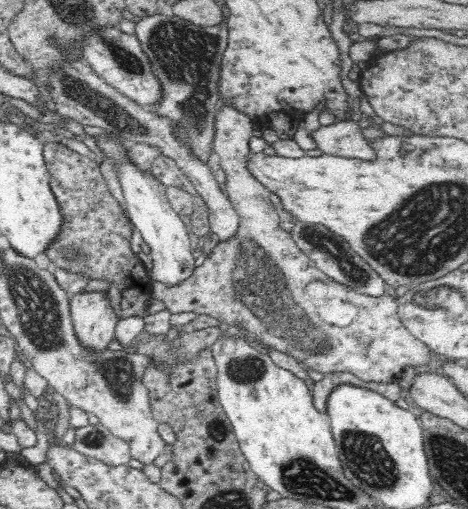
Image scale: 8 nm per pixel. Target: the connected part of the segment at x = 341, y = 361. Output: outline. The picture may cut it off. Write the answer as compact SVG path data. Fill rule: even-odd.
M222 106L215 116L214 127L212 152L218 154L219 164L228 174L223 187L238 213L238 230L230 238L219 240L218 244L212 248L210 255L203 258L201 266L198 266L194 274L182 285L171 289L161 282L152 280L149 284L149 298L162 302L171 314L194 311L198 315L207 314L217 318L220 322L229 324L231 331L237 332L258 347L265 350L273 348L278 352L291 355L308 368L321 371L322 374L350 373L360 381L386 385L402 378L402 374L408 368L416 370L416 368L424 368L436 363L433 350L425 342L410 334L404 326L398 315L398 298L392 292L374 298L358 294L352 290L352 287L334 282L315 267L313 260L294 242L290 232L286 232L280 226L280 210L276 210L276 206L272 203L270 192L245 167L245 156L251 152L248 144L253 134L253 124L250 123L250 119L237 110ZM338 300L350 302L356 308L356 316L358 316L358 308L362 308L360 316L362 316L362 328L366 328L366 332L358 332L360 326L334 326L322 320L319 302L338 302ZM320 326L324 326L330 332L332 332L330 326L334 326L336 334L342 334L342 330L346 330L342 342L338 342L338 338L334 336L330 346L328 334Z

